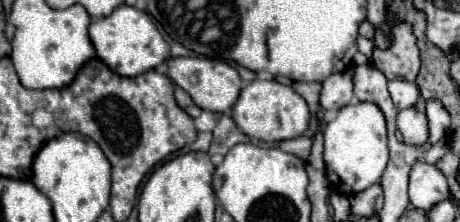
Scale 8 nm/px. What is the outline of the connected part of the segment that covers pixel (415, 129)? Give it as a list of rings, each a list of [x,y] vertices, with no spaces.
[[[415,107],[397,113],[397,127],[403,133],[403,141],[409,145],[421,145],[427,141],[427,117]]]

